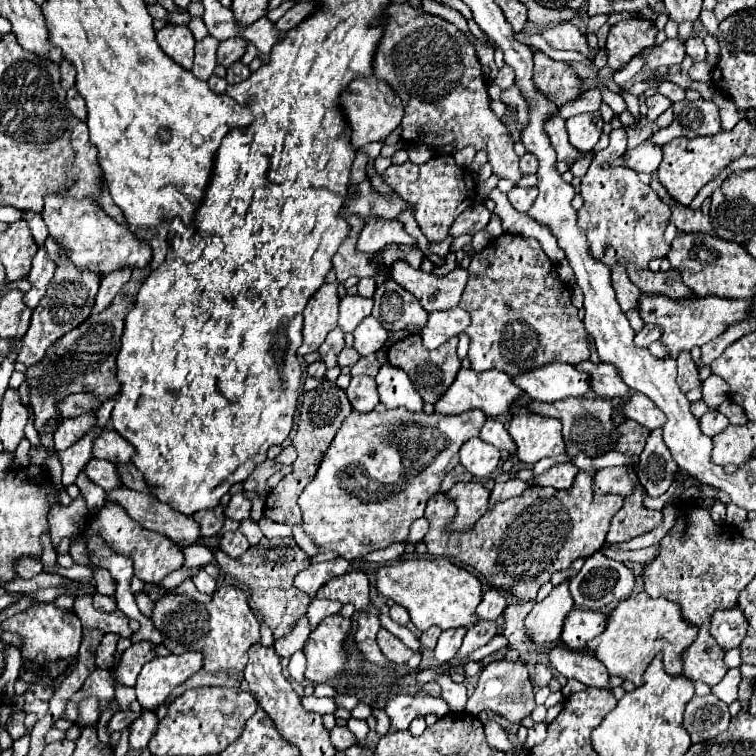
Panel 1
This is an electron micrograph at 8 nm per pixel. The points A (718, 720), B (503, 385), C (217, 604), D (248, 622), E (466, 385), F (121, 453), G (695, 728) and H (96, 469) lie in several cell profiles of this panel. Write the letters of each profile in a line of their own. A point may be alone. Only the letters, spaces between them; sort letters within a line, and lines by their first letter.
A G
B E
C D
F
H

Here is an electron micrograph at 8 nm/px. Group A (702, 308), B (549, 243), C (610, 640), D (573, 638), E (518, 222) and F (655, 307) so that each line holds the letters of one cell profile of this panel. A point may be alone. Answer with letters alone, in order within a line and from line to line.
A F
B E
C
D

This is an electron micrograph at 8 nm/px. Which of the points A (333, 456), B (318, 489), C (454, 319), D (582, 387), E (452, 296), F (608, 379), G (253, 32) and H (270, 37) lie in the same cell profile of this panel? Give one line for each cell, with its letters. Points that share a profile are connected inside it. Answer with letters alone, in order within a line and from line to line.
A B
C
D
E
F
G H

